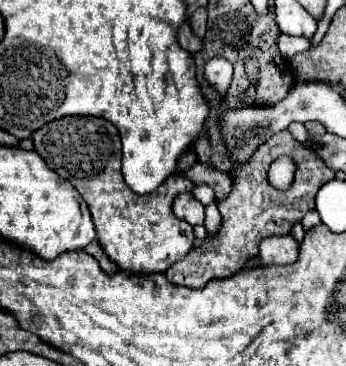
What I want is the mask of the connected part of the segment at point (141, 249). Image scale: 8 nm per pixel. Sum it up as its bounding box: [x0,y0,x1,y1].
[32,117,194,273]

